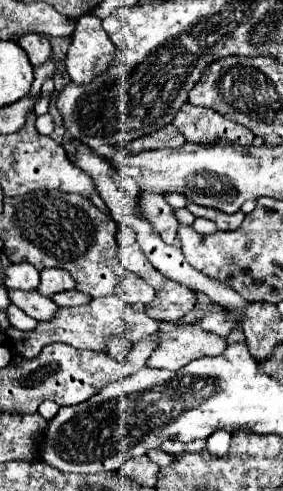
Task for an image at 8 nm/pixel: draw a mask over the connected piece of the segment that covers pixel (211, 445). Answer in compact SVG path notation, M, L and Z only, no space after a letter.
M216 431L206 439L206 451L214 457L224 457L230 449L230 433Z

